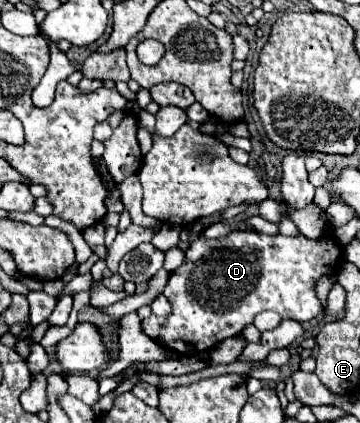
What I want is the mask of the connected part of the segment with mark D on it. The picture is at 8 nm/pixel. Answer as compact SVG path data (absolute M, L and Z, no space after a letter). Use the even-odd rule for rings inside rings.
M234 231L220 239L200 237L188 247L184 263L170 273L168 285L164 289L164 295L172 305L172 313L164 319L144 319L142 331L152 341L170 351L188 355L194 349L194 353L200 355L202 351L210 351L216 343L224 341L226 337L240 335L242 329L254 323L254 317L262 311L278 311L284 319L294 319L300 323L312 321L322 313L322 303L316 297L314 283L324 275L336 275L342 265L344 253L332 235L326 235L316 241L306 239L304 235L270 237L256 231Z

